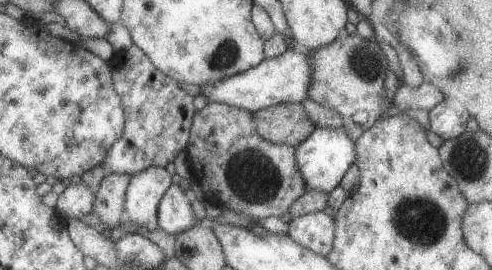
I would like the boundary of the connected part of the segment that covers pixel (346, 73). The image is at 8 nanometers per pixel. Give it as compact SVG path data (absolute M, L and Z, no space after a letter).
M344 29L329 44L306 51L311 62L311 78L307 97L336 111L343 120L347 136L355 143L391 104L384 101L384 75L388 68L386 57L376 40L362 38L358 34L348 34Z

